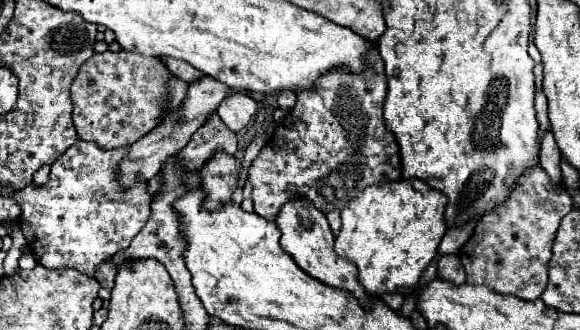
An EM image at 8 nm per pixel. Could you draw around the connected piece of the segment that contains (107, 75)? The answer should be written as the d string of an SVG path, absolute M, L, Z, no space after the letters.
M106 51L100 55L94 55L90 61L86 61L78 73L78 77L72 83L70 95L74 103L74 125L80 139L96 141L102 149L114 149L124 147L146 133L150 133L158 125L158 117L162 115L166 107L166 77L170 73L164 69L164 65L156 61L156 57L142 57L126 51Z

